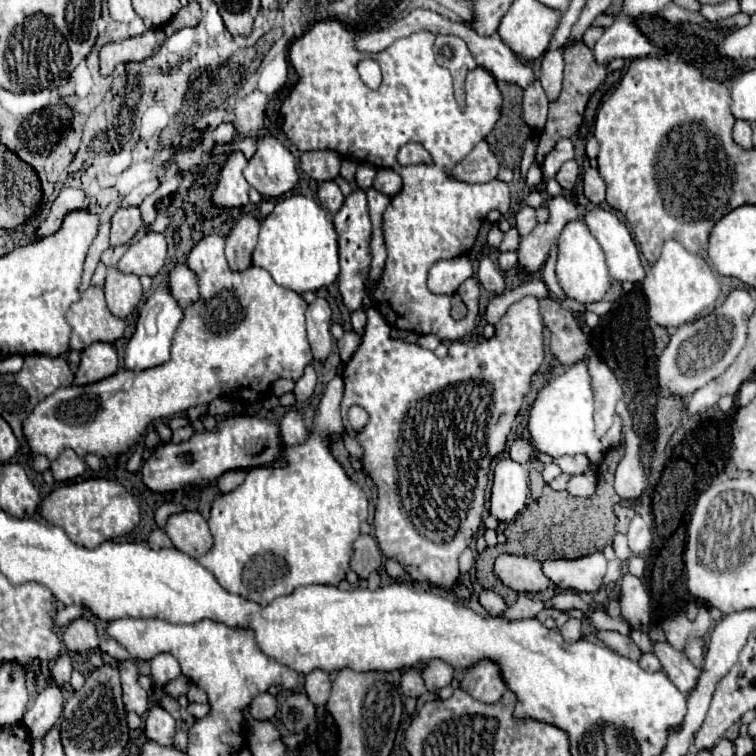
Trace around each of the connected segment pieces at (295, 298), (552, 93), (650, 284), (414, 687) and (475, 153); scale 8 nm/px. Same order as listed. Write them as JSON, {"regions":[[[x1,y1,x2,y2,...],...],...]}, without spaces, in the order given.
{"regions":[[[220,234,204,236,188,254,188,266,198,274,200,302,184,310,184,320,172,338,172,358,150,370,118,370,114,376,96,384,58,388,52,396,36,404,34,412,22,424,32,454,42,454,48,460,54,460,64,448,72,448,78,456,118,454,136,444,154,418,172,418,192,406,208,404,220,396,254,402,268,392,276,378,300,378,304,374,306,364,312,362,312,352,306,338,304,298,278,286,262,268,252,266,244,272,232,272,224,256,224,240,226,238]],[[562,48,560,50,548,50,542,56,542,66,540,66,538,78,542,82,542,88,546,90,548,100,558,98,558,94,560,94,560,88,562,88,562,68,564,68]],[[678,240,664,242,662,256,646,274,642,288,648,298,650,320,654,320,664,328,676,328,676,326,694,322,704,312,712,310,720,296,720,284,712,268,708,266,708,262,700,254,688,252]],[[410,668,402,674,400,688,402,688,404,696,412,696,412,698,418,698,418,696,422,696,422,694,426,692,426,688,424,688,424,680,422,680,420,672,410,670]],[[482,140,474,150,452,170,452,174,466,182,490,182,496,180,500,172,500,162,490,150,488,142]]]}

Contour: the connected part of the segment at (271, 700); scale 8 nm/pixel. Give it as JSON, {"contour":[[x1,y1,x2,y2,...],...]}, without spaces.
{"contour":[[260,694,250,704,250,716,254,720,270,720,276,714,276,698,270,694]]}

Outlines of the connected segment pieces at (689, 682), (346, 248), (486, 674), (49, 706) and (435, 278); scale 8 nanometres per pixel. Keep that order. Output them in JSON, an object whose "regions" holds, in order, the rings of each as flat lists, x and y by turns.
{"regions":[[[652,642,652,646,654,646,654,654,662,662,662,668,668,674,668,678,676,684,676,688,684,696,690,696,692,688,698,684,702,668,694,666,682,652,674,650,668,642]],[[362,188,354,190,342,204,342,208,334,214,334,228,338,232,338,244,340,244,340,294,344,306,354,310,364,310,364,280,370,270,370,238,372,238,372,222,370,222,370,210,366,192]],[[490,660,478,662,474,668,464,672,460,680,453,678,451,686,464,688,464,692,468,692,472,698,484,704,494,704,506,692,506,684,500,676,500,668]],[[54,684,46,686,34,700,32,708,24,714,24,726,28,728,28,734,36,740,42,740,44,734,60,720,62,716,62,690]],[[468,256,440,260,428,272,427,287,434,294,452,294,472,274,474,268]]]}

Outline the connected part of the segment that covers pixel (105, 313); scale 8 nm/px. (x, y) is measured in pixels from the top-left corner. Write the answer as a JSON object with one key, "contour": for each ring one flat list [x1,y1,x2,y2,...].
{"contour":[[100,262,94,276,92,276,90,288,82,294,78,304,72,304,66,312,66,320,72,326,72,338,70,338,72,350,80,352,80,350,88,348,88,344,92,344,92,342,116,342,118,338,124,336,126,322,122,318,116,318,104,302,104,276,106,276,106,266]]}

